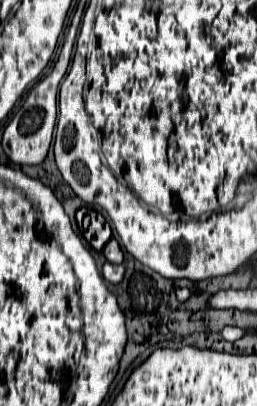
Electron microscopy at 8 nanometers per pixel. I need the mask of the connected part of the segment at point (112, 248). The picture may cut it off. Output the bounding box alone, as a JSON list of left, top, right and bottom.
[104,238,124,264]

